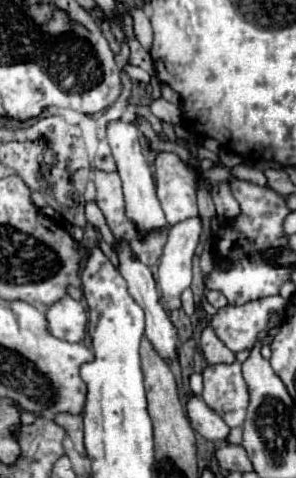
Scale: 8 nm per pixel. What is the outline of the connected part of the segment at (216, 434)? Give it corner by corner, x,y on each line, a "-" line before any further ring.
191,397
187,401
187,413
189,413
189,419
191,419
191,425
193,429
205,437
207,441
213,441
213,443
223,443
227,441
229,437
229,425
217,415
213,413
201,397

